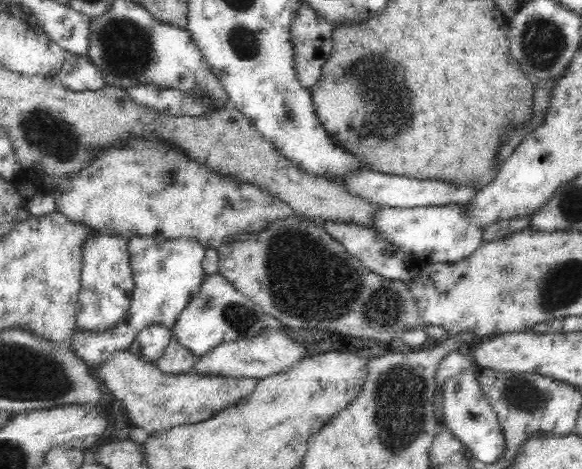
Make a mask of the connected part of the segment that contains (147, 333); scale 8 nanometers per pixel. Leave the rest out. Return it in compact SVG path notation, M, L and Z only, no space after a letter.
M153 324L143 328L130 345L129 351L147 362L155 363L165 353L173 339L173 331L167 326Z

